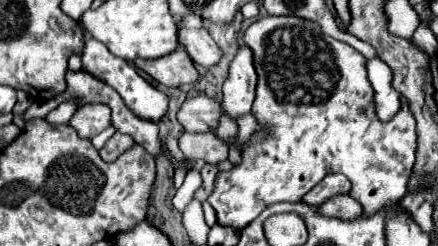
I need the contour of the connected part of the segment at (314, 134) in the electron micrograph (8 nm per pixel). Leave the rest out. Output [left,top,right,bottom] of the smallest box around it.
[209,16,417,230]

